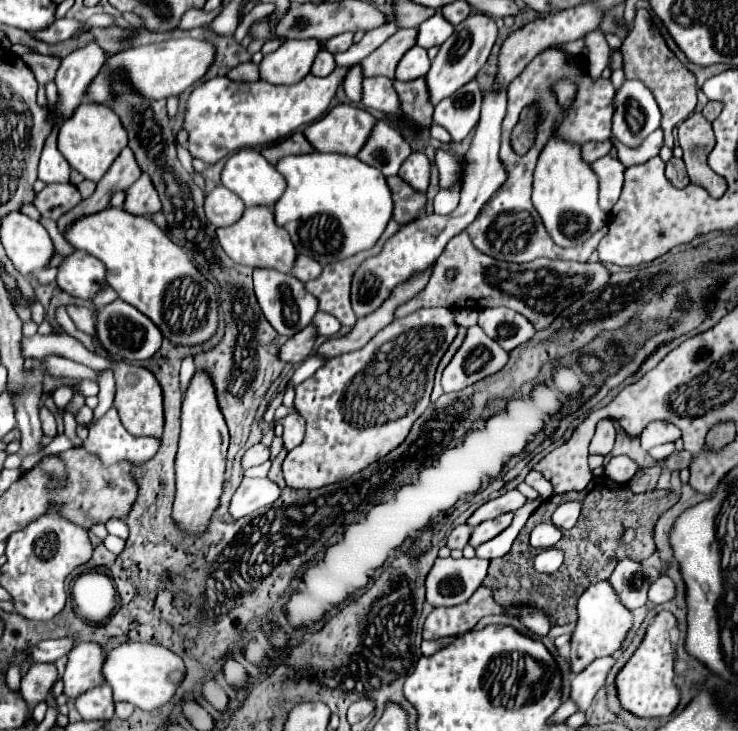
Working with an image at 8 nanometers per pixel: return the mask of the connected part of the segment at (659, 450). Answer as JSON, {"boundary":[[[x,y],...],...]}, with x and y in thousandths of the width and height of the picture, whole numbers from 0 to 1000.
{"boundary":[[[901,606],[898,609],[893,609],[890,611],[886,611],[879,617],[879,621],[885,625],[888,631],[896,631],[909,621],[912,621],[915,617],[915,609],[913,606]]]}

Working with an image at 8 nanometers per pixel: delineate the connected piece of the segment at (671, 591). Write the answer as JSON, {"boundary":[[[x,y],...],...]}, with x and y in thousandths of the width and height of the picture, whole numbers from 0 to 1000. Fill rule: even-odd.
{"boundary":[[[904,787],[893,789],[893,792],[882,800],[882,806],[879,806],[879,822],[882,822],[885,828],[904,825],[904,822],[909,822],[912,817],[915,817],[915,798],[912,798],[912,792],[907,792]]]}

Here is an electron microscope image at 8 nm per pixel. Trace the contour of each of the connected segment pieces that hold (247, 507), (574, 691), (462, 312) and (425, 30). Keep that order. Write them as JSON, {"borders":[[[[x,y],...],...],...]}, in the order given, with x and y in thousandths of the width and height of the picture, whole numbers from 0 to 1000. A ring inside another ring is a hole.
{"borders":[[[[332,653],[324,669],[316,677],[310,702],[318,710],[327,710],[348,696],[367,694],[381,680],[381,669],[367,655],[337,655]]],[[[817,899],[804,904],[795,915],[790,915],[785,923],[776,926],[774,932],[774,953],[785,962],[785,973],[793,973],[806,948],[817,940],[825,915],[833,910],[833,899]]],[[[622,423],[622,425],[617,425],[617,439],[619,439],[619,445],[622,447],[641,447],[641,445],[646,445],[646,425],[641,425],[641,423]]],[[[589,18],[565,37],[565,62],[576,67],[587,62],[595,64],[611,45],[614,45],[614,34],[608,34],[608,29],[598,23],[598,18]]]]}

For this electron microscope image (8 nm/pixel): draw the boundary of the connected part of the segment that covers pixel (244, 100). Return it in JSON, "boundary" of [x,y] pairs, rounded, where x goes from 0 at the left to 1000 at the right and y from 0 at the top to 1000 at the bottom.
{"boundary":[[[457,92],[443,105],[416,103],[400,116],[367,116],[359,111],[332,114],[308,105],[291,105],[264,119],[253,135],[248,176],[253,179],[253,204],[259,215],[291,226],[297,218],[321,204],[346,204],[381,193],[400,176],[430,166],[454,133],[457,116],[465,111],[470,92]]]}

